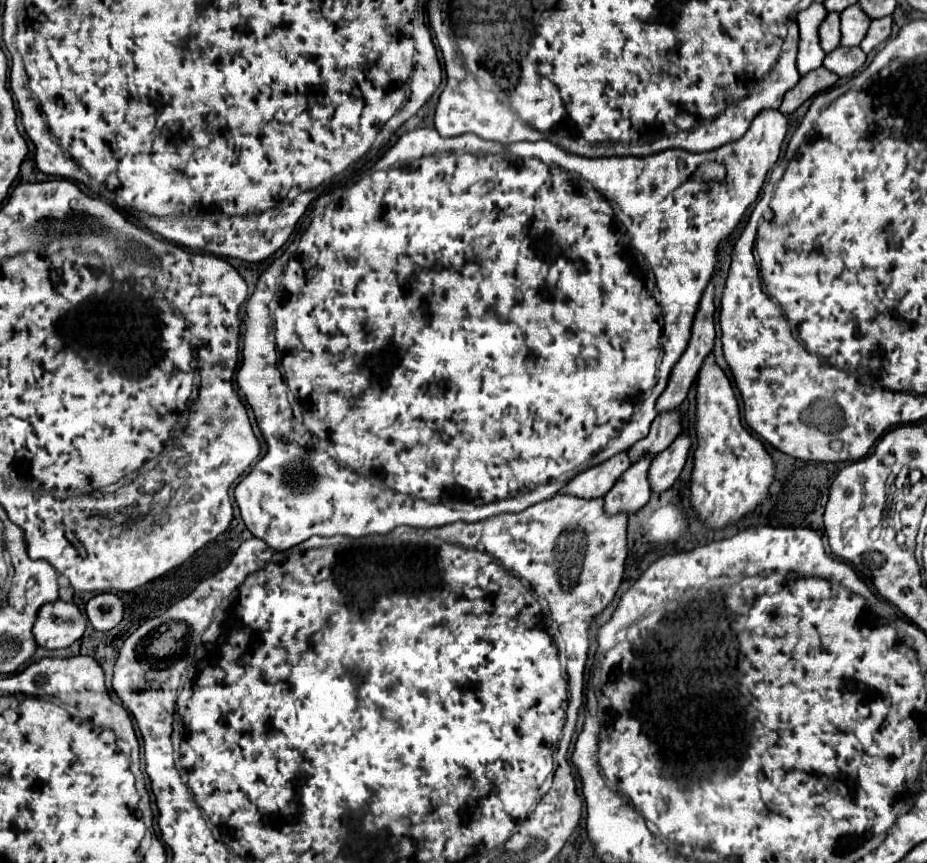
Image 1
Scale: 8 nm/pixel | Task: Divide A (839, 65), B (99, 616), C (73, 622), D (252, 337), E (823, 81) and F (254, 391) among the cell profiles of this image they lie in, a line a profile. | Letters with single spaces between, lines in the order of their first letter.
A
B
C
D F
E

